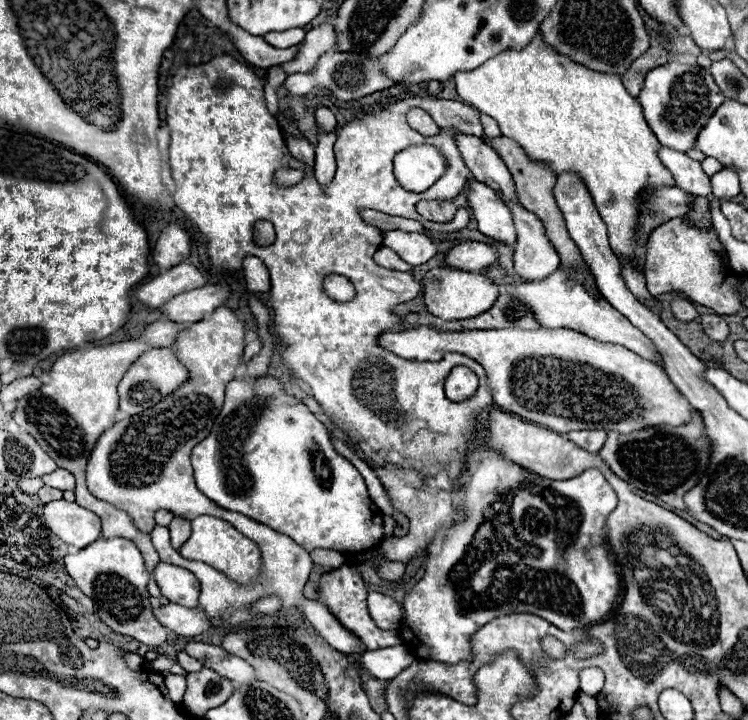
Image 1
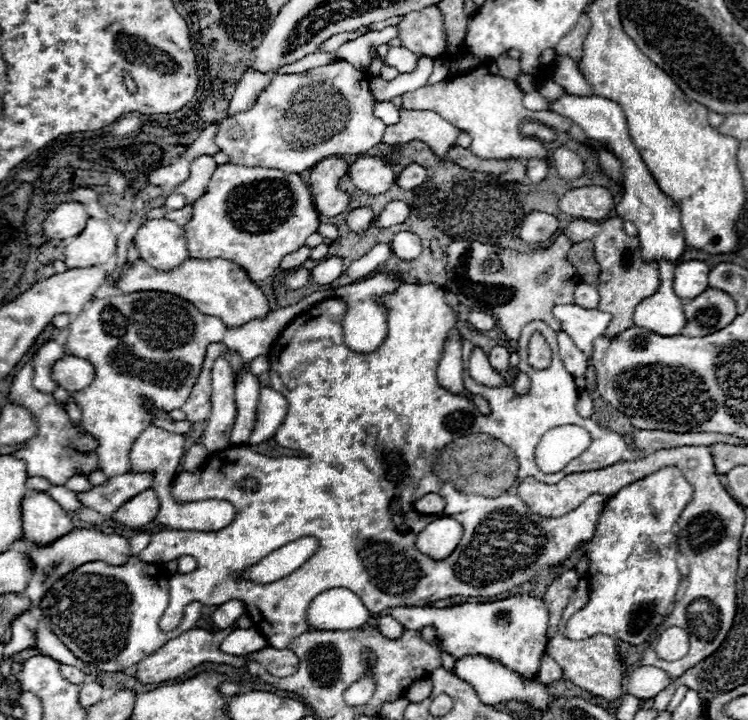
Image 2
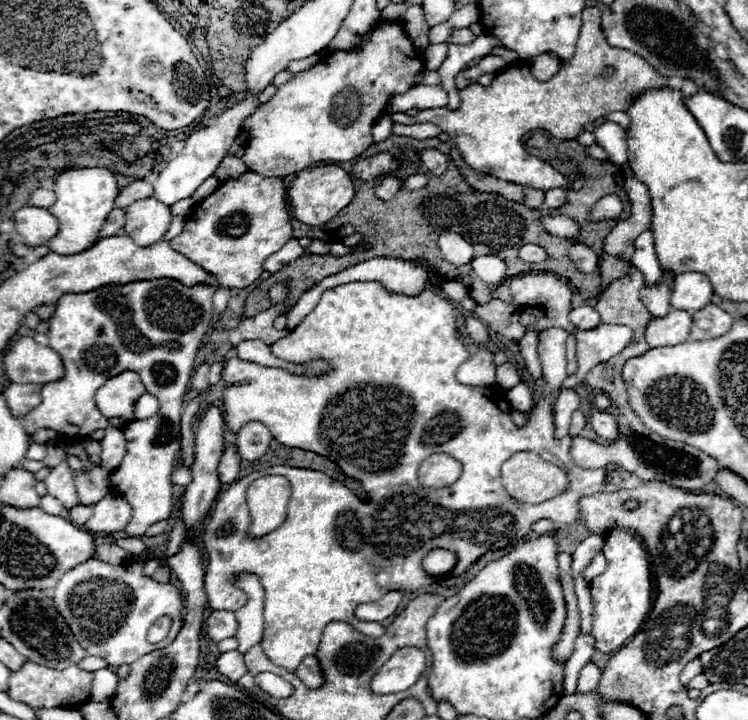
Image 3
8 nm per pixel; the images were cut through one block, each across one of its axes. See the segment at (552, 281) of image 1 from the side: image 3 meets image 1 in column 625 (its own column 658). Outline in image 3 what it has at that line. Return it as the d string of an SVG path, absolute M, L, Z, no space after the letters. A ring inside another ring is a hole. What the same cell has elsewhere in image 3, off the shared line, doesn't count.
M672 308L664 318L652 318L644 330L646 342L650 348L658 346L676 346L688 340L692 326L692 316L686 310Z

